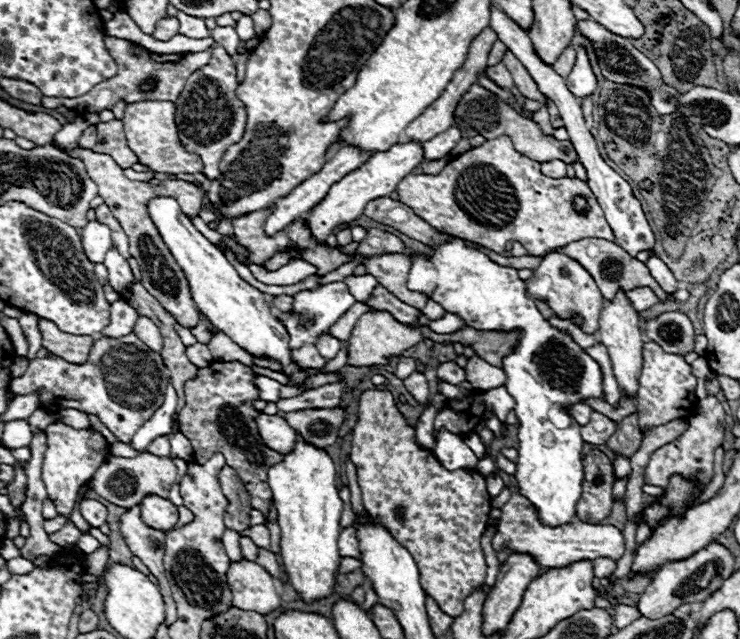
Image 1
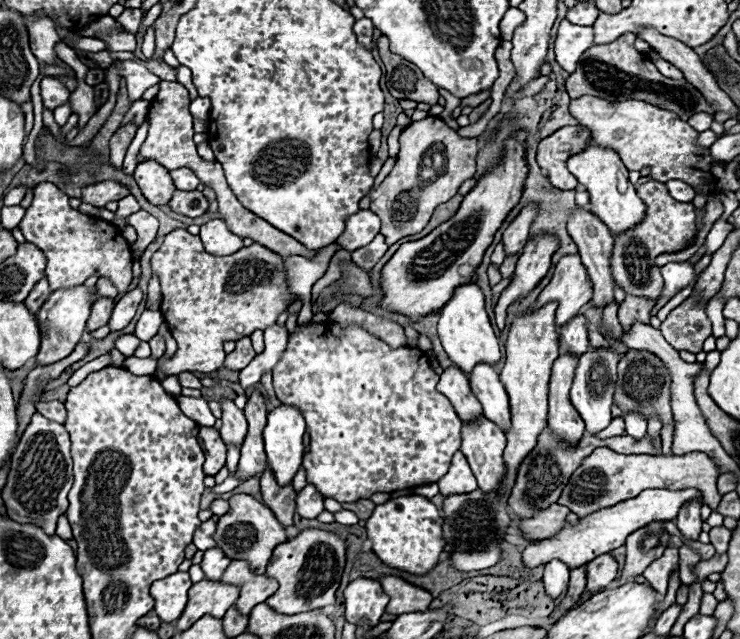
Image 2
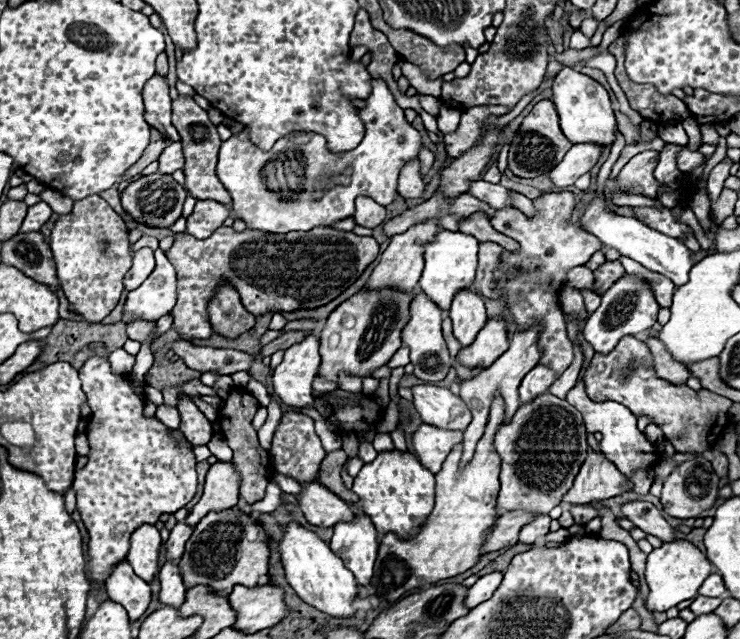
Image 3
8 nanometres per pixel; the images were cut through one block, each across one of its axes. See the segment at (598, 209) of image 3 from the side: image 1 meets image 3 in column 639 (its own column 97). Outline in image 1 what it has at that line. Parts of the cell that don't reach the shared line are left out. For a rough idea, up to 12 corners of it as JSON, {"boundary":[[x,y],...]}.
{"boundary":[[98,220],[82,232],[90,262],[102,262],[112,246],[110,228]]}

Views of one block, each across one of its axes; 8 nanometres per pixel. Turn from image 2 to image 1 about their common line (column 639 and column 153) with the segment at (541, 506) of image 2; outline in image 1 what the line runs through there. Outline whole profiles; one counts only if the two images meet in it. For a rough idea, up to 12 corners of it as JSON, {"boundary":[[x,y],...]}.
{"boundary":[[158,436],[148,444],[146,452],[170,456],[170,440]]}

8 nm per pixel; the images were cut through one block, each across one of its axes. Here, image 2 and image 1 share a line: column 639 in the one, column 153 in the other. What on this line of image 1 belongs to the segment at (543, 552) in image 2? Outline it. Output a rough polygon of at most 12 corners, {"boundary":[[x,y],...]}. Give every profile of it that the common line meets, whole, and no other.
{"boundary":[[150,494],[140,502],[146,526],[166,532],[178,522],[170,500]]}

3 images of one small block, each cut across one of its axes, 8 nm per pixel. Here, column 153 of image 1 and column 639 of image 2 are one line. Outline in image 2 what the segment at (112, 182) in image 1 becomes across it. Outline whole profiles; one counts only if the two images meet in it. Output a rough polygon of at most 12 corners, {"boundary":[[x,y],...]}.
{"boundary":[[656,180],[646,214],[614,234],[610,268],[624,292],[660,296],[658,254],[696,236],[692,204]]}

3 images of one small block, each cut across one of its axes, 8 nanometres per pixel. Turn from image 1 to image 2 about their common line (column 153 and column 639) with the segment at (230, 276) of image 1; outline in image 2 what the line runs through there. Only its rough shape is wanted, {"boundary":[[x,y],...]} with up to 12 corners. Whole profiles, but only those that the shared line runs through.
{"boundary":[[590,142],[566,160],[590,212],[626,230],[644,202],[616,150]]}

